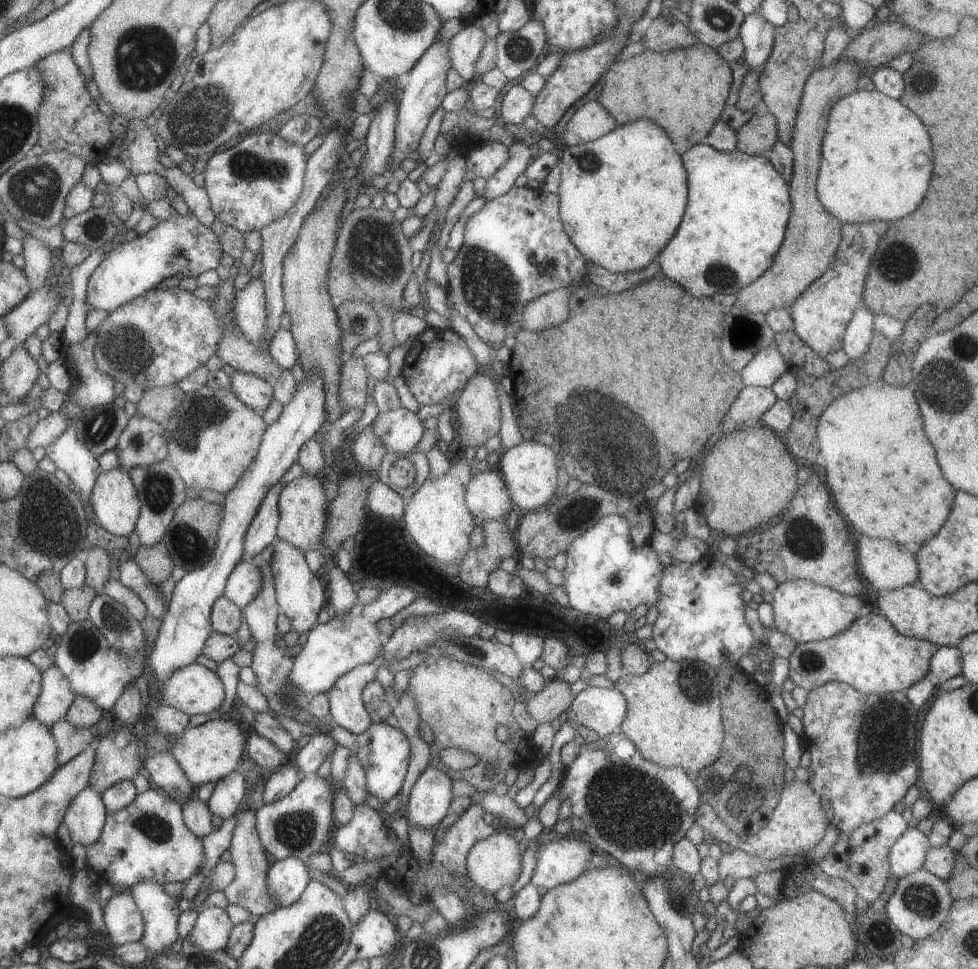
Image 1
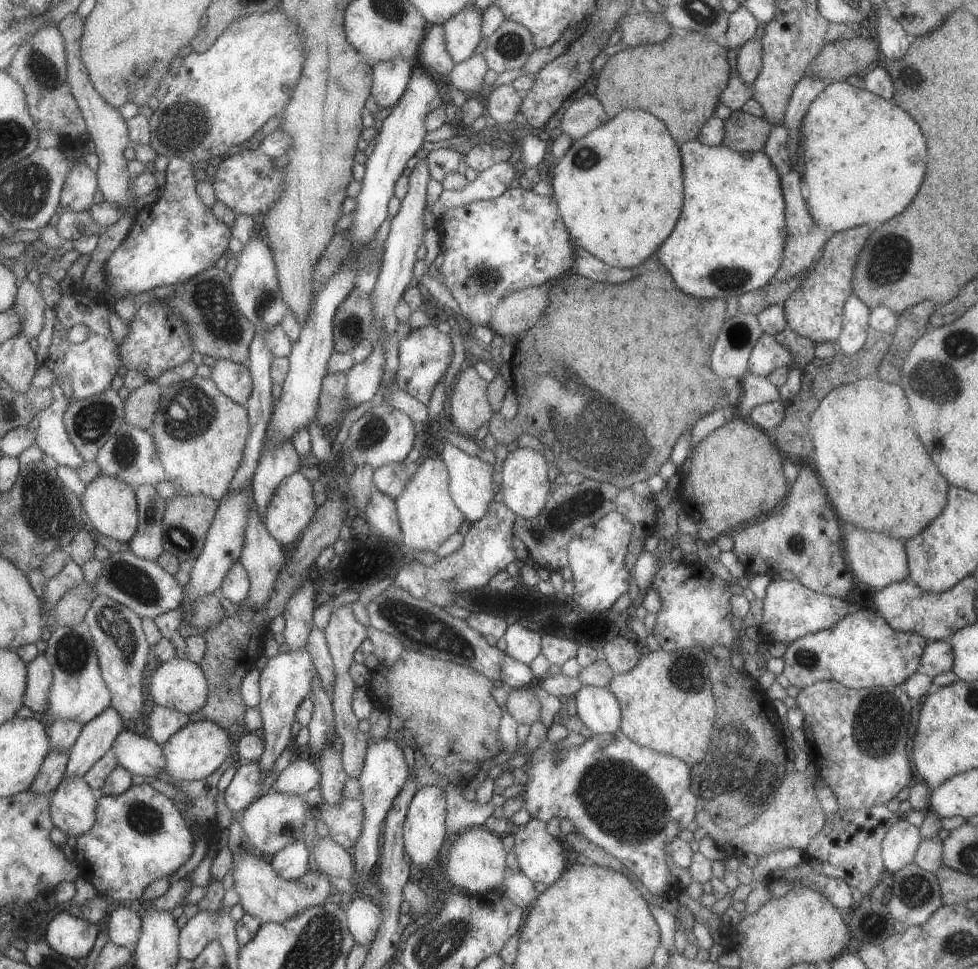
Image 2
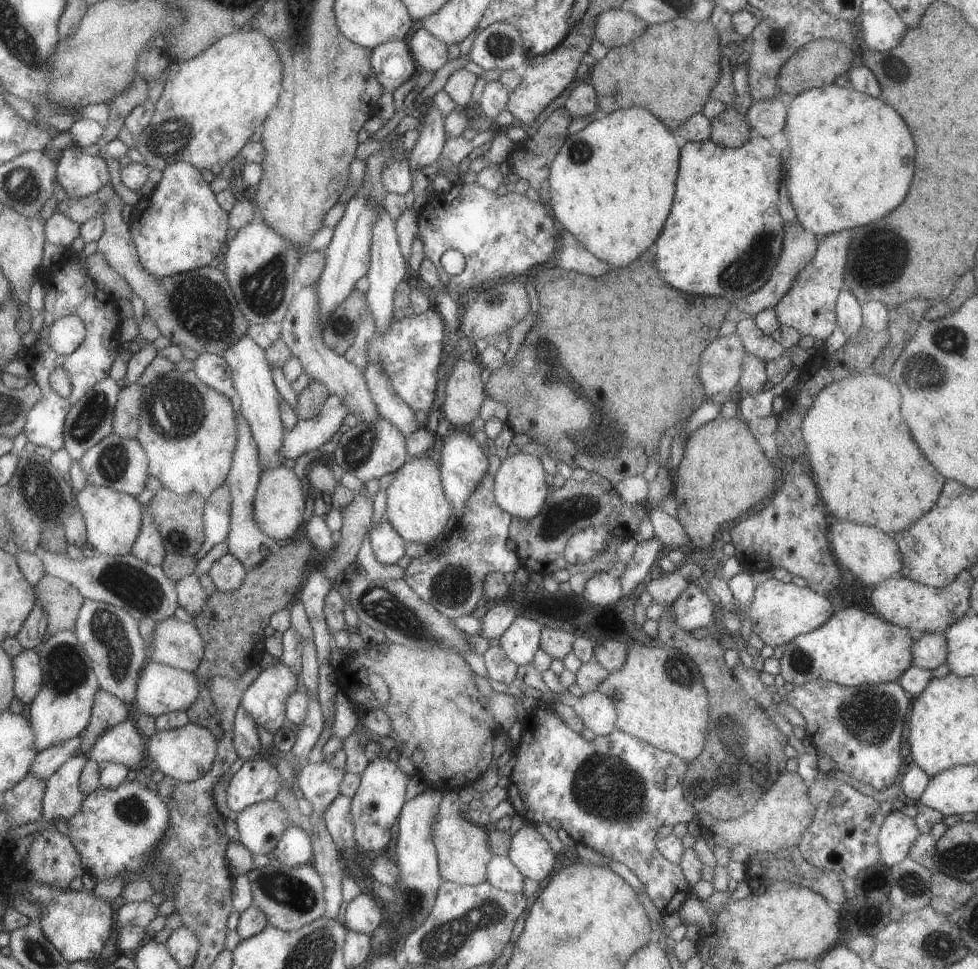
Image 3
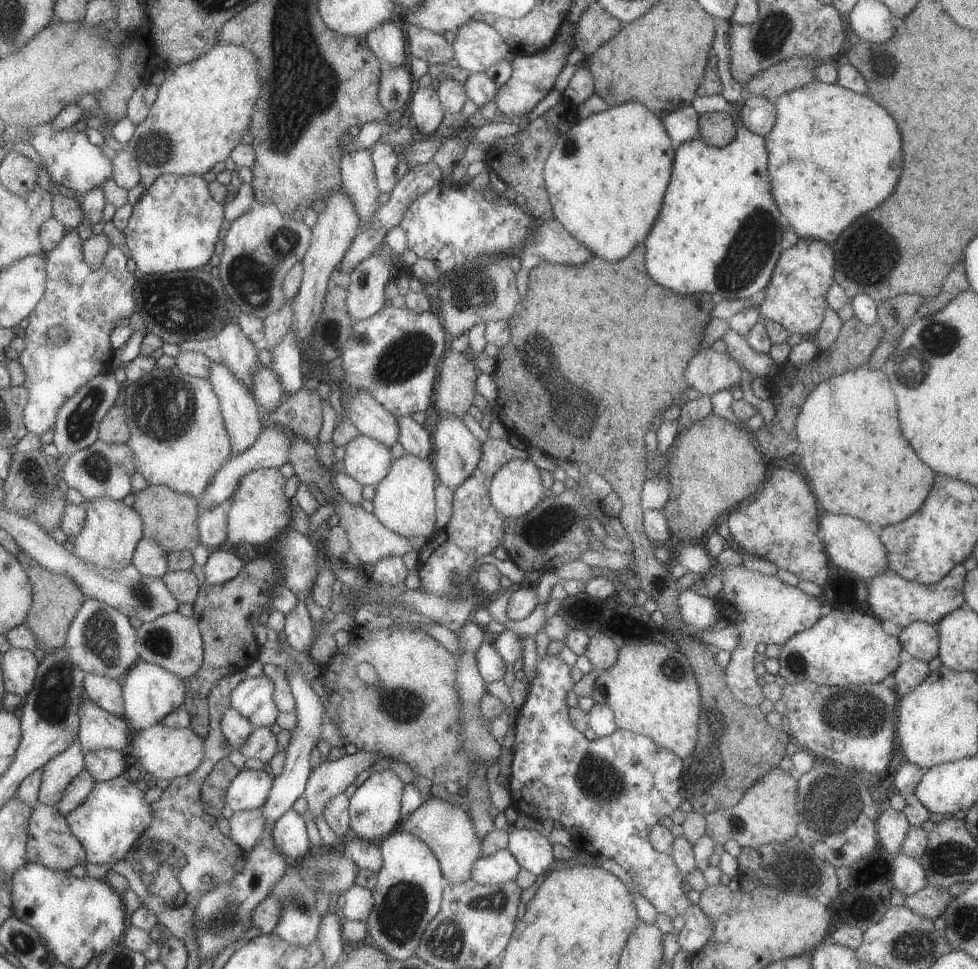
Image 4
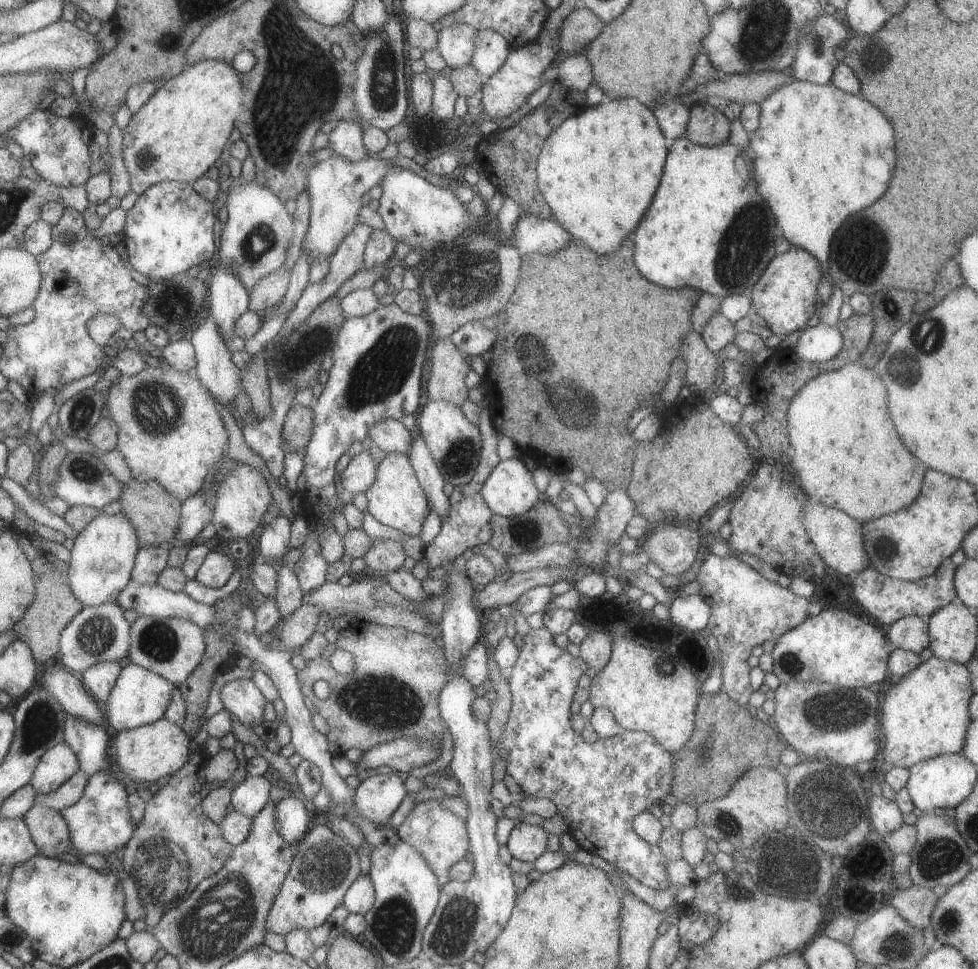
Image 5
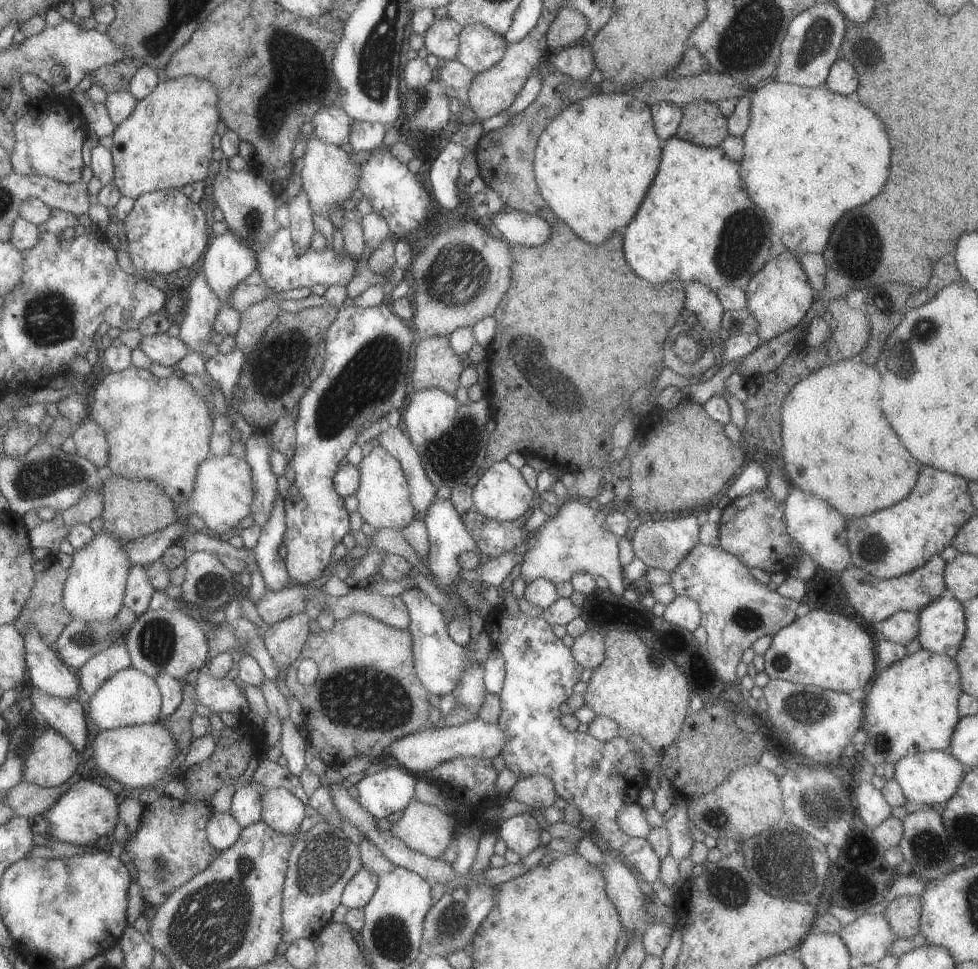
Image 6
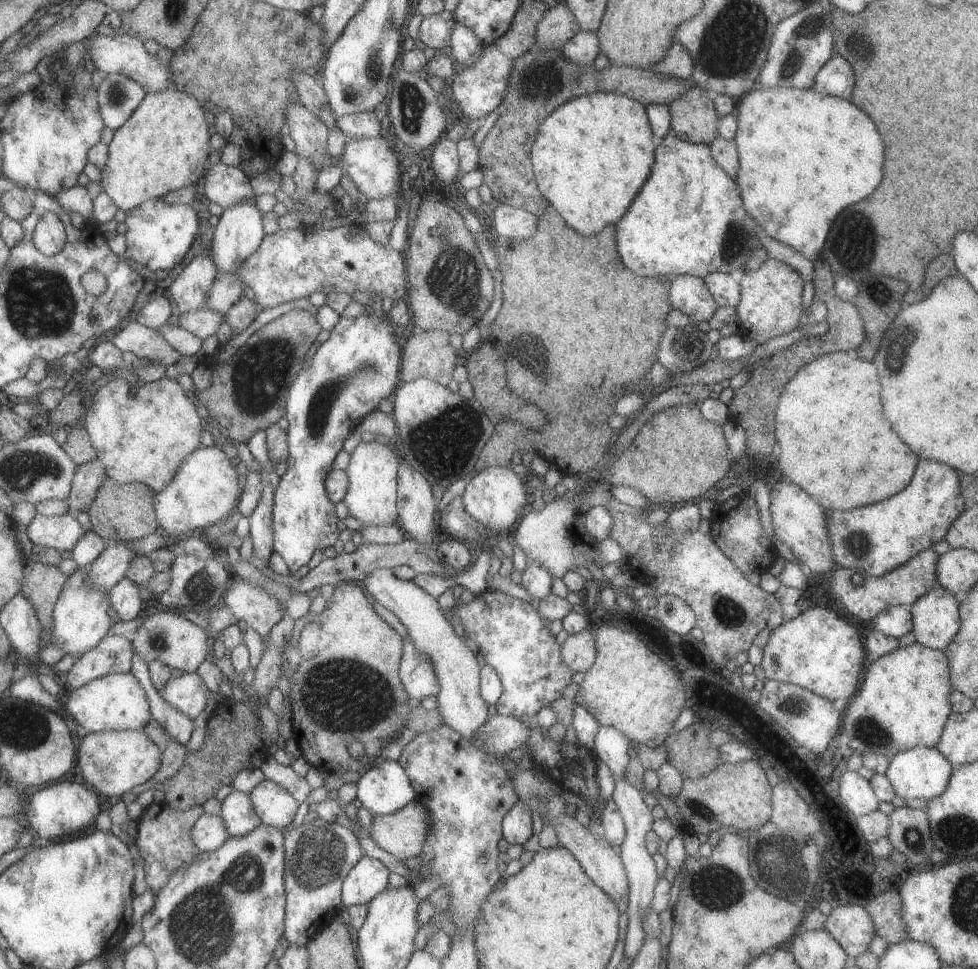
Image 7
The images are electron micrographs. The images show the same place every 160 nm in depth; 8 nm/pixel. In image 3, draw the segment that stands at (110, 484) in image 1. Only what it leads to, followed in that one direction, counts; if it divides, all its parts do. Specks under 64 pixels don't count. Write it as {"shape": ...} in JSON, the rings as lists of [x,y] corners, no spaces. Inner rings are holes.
{"shape":[[[86,485],[74,493],[75,506],[80,511],[86,526],[86,539],[94,546],[96,554],[122,555],[130,552],[141,524],[141,507],[133,495],[116,490]]]}

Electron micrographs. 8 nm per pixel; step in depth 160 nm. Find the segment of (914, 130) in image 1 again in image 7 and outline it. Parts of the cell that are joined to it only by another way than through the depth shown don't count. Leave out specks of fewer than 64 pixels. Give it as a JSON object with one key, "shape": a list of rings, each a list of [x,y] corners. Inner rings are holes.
{"shape":[[[763,87],[749,91],[736,105],[738,122],[733,142],[738,152],[734,179],[743,208],[757,221],[761,233],[797,250],[812,261],[823,250],[832,222],[840,210],[867,198],[883,178],[883,142],[875,124],[851,102],[809,89]]]}

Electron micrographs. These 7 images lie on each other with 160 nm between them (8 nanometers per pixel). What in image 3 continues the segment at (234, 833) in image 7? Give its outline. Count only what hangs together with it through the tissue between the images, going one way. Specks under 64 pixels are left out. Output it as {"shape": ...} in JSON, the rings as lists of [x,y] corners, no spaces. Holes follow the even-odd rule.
{"shape":[[[260,756],[244,759],[226,788],[226,805],[233,812],[241,812],[252,804],[273,799],[280,789],[280,778],[275,766]]]}

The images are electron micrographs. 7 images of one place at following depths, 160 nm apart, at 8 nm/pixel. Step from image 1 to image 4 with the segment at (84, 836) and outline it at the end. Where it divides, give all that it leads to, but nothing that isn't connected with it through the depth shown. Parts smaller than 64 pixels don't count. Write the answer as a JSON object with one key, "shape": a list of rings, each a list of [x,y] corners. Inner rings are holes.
{"shape":[[[77,744],[49,759],[42,766],[38,798],[41,804],[55,807],[66,786],[84,769],[84,751]]]}

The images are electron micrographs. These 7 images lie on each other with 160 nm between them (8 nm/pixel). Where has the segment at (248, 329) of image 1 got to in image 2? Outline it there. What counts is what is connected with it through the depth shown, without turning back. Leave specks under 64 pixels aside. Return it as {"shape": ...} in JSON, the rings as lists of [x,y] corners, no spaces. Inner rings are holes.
{"shape":[[[255,235],[251,237],[237,254],[233,255],[237,261],[236,269],[230,276],[230,289],[237,310],[256,329],[263,325],[277,325],[281,320],[286,304],[281,298],[277,284],[276,266],[269,248],[263,247],[261,239]]]}

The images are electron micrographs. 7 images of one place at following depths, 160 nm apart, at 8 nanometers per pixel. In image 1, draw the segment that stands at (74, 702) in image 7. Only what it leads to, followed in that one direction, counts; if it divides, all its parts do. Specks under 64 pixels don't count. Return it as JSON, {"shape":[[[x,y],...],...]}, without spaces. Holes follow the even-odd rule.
{"shape":[[[198,663],[181,667],[162,682],[162,704],[190,716],[209,714],[223,702],[223,685],[205,666]]]}

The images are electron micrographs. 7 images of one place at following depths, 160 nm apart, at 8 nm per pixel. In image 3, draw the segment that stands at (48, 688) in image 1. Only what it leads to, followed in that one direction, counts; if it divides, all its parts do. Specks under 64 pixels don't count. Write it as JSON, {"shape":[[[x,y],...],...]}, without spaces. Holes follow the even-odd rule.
{"shape":[[[25,649],[11,659],[14,674],[14,696],[25,706],[35,698],[42,685],[40,655]]]}

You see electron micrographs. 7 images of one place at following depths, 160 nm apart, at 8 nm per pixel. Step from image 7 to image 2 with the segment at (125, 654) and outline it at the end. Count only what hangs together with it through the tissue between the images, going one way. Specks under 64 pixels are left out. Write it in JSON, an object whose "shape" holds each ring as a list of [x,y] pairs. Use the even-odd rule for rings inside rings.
{"shape":[[[111,706],[87,721],[70,748],[65,777],[81,777],[112,748],[118,732],[127,725]]]}

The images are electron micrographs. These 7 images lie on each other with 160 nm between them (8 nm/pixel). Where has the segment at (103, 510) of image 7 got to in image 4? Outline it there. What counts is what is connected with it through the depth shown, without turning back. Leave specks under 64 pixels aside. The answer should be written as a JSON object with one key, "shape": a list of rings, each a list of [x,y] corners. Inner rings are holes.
{"shape":[[[147,485],[143,490],[133,493],[132,508],[139,514],[142,522],[142,537],[149,538],[167,554],[171,551],[195,548],[199,541],[197,501],[189,494],[177,493],[164,485]]]}

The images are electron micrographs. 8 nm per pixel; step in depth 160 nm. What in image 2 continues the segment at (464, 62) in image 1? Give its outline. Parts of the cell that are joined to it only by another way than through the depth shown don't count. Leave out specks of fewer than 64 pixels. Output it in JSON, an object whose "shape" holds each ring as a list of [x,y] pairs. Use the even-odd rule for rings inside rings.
{"shape":[[[465,7],[441,26],[445,48],[454,63],[468,59],[481,40],[481,14],[477,7]]]}

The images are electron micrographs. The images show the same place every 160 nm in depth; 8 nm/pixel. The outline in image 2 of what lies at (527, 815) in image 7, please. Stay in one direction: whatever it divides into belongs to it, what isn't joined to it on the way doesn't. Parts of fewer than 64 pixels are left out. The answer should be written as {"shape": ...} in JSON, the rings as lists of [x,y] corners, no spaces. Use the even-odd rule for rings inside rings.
{"shape":[[[529,820],[514,829],[514,847],[519,870],[529,880],[553,884],[567,868],[562,839],[551,837],[545,831],[545,821]]]}

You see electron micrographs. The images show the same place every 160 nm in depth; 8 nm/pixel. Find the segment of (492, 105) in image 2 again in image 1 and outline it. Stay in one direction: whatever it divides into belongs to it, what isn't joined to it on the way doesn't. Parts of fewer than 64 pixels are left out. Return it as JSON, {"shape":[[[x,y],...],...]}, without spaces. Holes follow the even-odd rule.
{"shape":[[[521,85],[507,87],[501,96],[501,120],[509,126],[518,126],[529,113],[532,112],[535,96],[523,90]]]}

